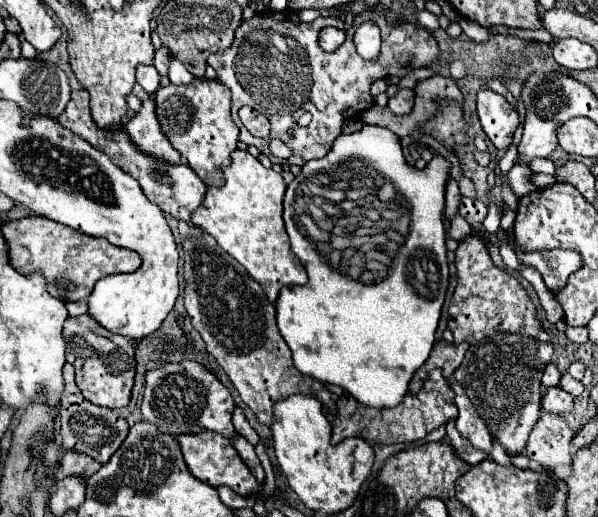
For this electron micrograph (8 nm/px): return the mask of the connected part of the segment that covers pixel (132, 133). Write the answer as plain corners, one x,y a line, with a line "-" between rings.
153,97
143,101
143,109
127,121
125,131
131,137
131,143
143,151
145,155
151,155
155,159
161,159
169,165
181,165
181,155
171,147
167,137
161,133
159,121
155,117
155,103

